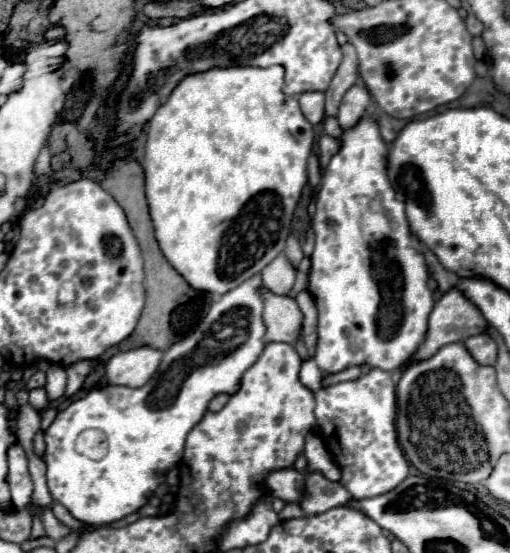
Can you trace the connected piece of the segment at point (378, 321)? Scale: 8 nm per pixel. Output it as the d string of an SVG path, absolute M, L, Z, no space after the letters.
M364 116L352 130L346 130L342 134L342 146L338 150L338 154L332 156L330 164L326 166L326 172L322 176L322 188L318 192L316 198L316 214L312 220L312 230L314 230L314 254L312 254L312 272L310 272L310 284L308 284L308 292L312 292L316 306L318 306L318 342L316 342L316 356L302 362L302 370L300 370L300 380L312 388L314 392L318 388L322 388L322 378L328 372L340 372L348 366L360 366L360 364L368 364L372 368L382 368L382 370L394 370L406 362L412 360L412 356L416 354L416 350L420 348L420 344L426 338L426 330L428 330L428 316L434 308L434 294L428 288L428 268L422 256L422 246L416 240L416 236L410 232L408 224L392 224L390 218L384 212L372 212L368 208L368 202L378 196L380 192L384 192L384 188L390 188L390 180L388 180L388 146L384 144L380 130L378 130L378 116Z

